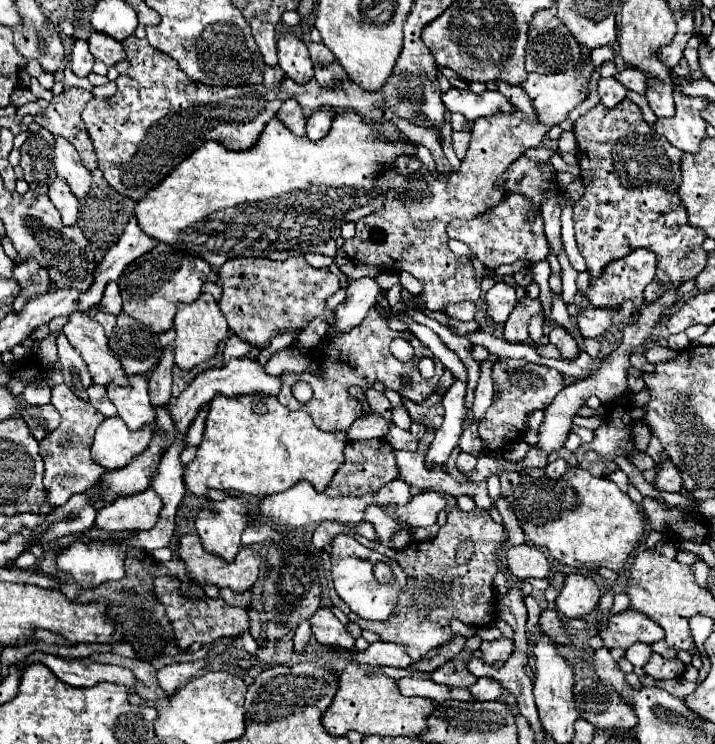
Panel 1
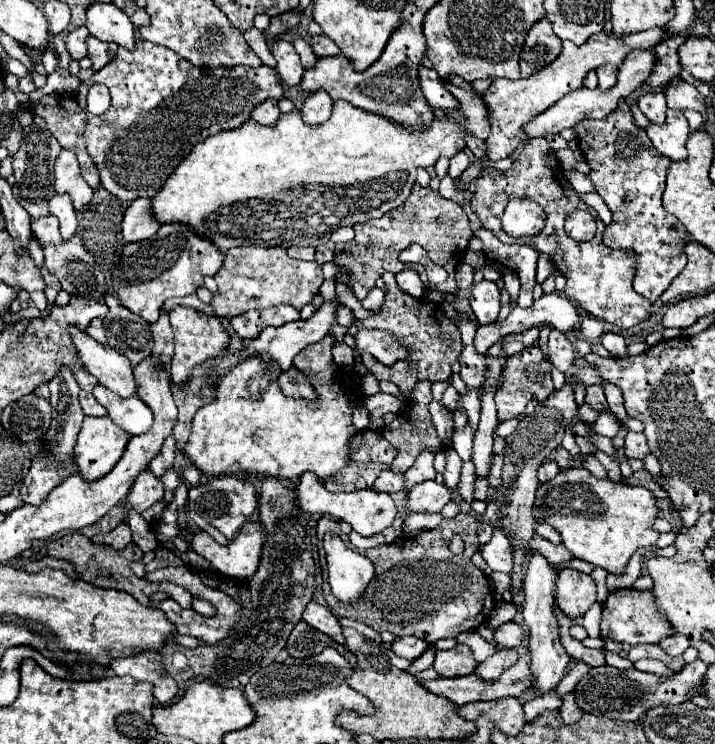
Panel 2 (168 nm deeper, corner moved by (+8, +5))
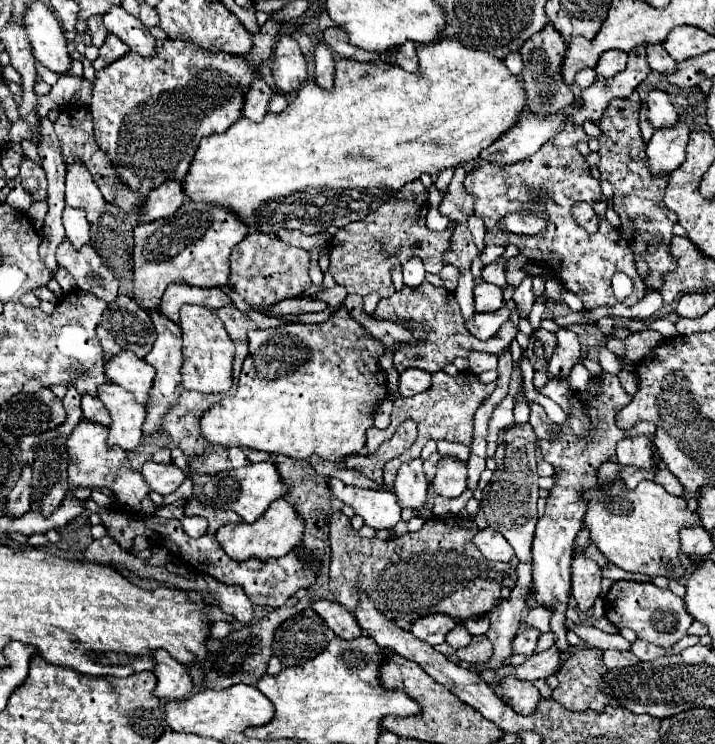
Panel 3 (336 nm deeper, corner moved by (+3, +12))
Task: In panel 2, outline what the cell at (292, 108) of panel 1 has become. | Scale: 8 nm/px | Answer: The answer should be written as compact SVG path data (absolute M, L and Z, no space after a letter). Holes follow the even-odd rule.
M267 99L265 103L261 103L261 105L257 105L253 109L251 119L257 121L257 123L261 123L261 125L275 125L277 119L279 119L279 115L281 115L281 111L279 111L277 101L275 99Z

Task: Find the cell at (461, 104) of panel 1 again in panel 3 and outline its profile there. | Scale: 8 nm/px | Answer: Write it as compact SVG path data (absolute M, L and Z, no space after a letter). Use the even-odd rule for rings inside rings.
M404 42L396 48L396 54L394 54L394 60L392 64L394 66L402 66L404 70L408 72L418 72L418 58L416 58L416 52L414 52L414 42Z

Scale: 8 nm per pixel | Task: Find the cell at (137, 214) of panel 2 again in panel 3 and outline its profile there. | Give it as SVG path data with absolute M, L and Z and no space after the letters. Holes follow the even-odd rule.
M168 180L166 184L160 184L148 194L148 200L140 212L142 222L154 222L164 216L172 216L180 204L186 200L182 180Z

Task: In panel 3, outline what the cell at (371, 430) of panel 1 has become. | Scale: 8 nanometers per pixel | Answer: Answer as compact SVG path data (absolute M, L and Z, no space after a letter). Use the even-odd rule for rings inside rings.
M406 368L400 374L400 384L398 384L398 394L400 396L414 396L418 392L424 392L430 388L430 374L420 368Z

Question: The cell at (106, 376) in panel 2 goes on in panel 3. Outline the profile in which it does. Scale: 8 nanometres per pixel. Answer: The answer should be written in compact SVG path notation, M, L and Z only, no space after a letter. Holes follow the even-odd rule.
M122 350L110 362L106 362L106 376L118 386L126 388L136 396L138 402L148 404L150 388L154 382L154 368L144 360L136 358L134 352Z

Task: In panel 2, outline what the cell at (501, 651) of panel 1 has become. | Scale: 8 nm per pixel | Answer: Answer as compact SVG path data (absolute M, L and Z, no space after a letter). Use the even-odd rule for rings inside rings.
M505 623L495 629L493 641L499 649L515 649L523 643L523 629L517 623Z

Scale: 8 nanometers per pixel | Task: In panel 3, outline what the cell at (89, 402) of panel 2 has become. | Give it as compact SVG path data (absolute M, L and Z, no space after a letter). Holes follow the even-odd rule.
M82 396L82 414L86 420L92 420L96 424L102 424L102 426L110 424L110 414L106 412L104 404L98 398Z

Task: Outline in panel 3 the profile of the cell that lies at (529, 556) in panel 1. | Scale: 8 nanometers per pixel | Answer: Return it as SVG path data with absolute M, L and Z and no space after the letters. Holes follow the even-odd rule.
M484 528L474 536L476 548L484 554L486 560L498 560L498 562L510 562L514 556L514 550L506 542L506 538L500 532L494 532L492 528Z

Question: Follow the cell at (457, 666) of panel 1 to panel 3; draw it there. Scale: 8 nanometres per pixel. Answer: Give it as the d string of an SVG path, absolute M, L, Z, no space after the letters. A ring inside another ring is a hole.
M478 636L478 640L470 642L466 648L460 648L456 652L456 656L464 662L472 662L472 664L482 664L486 660L490 660L492 656L492 644L486 636Z

